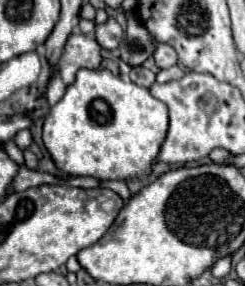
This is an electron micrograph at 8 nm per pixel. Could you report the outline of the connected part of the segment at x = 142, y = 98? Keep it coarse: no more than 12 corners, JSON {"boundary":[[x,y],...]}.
{"boundary":[[79,70],[43,122],[69,176],[143,180],[167,106]]}

